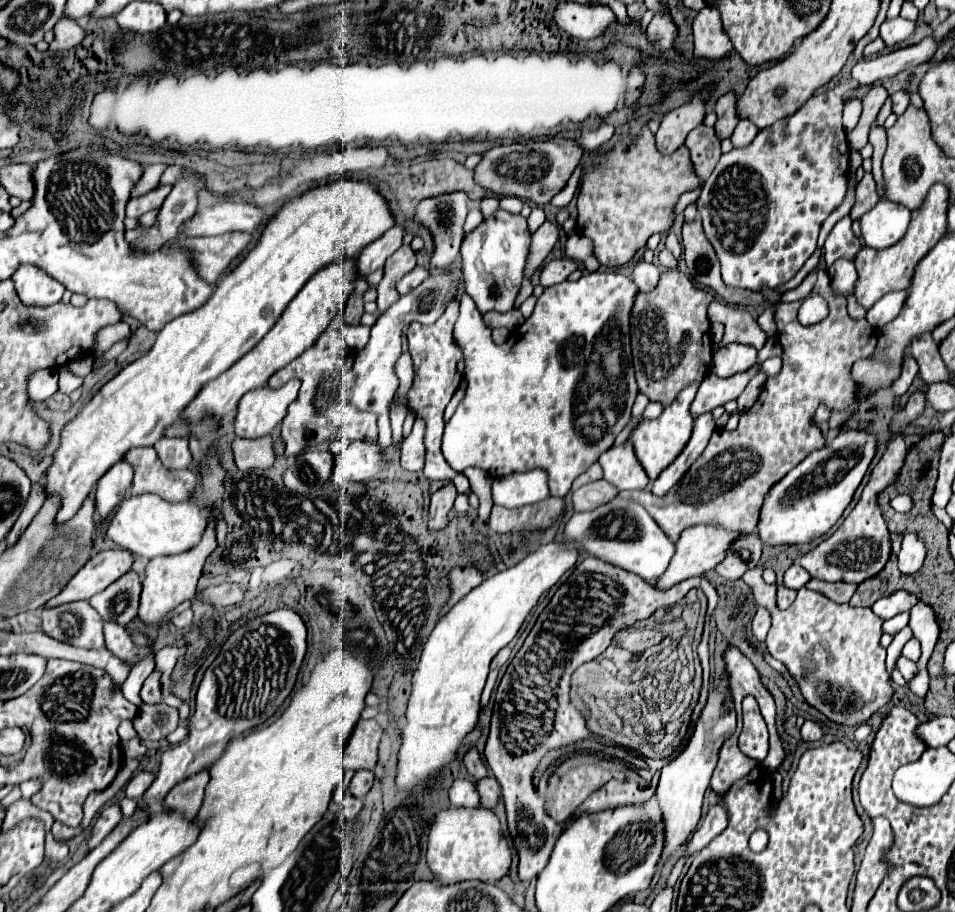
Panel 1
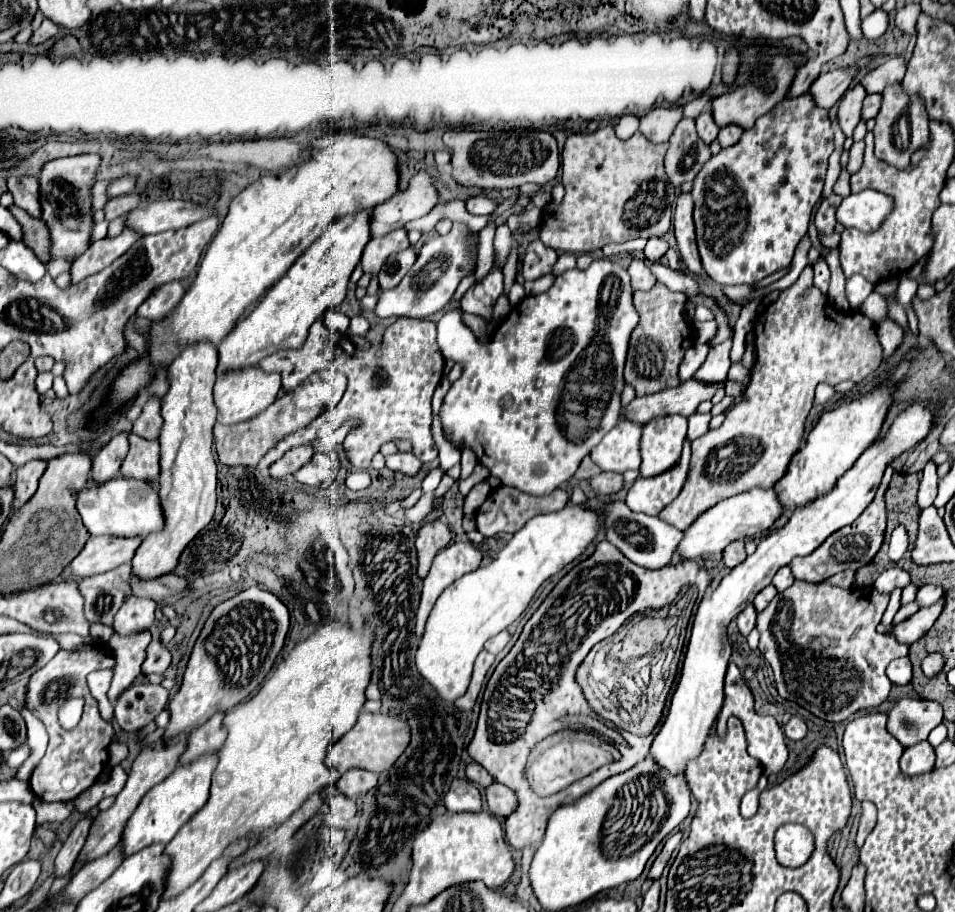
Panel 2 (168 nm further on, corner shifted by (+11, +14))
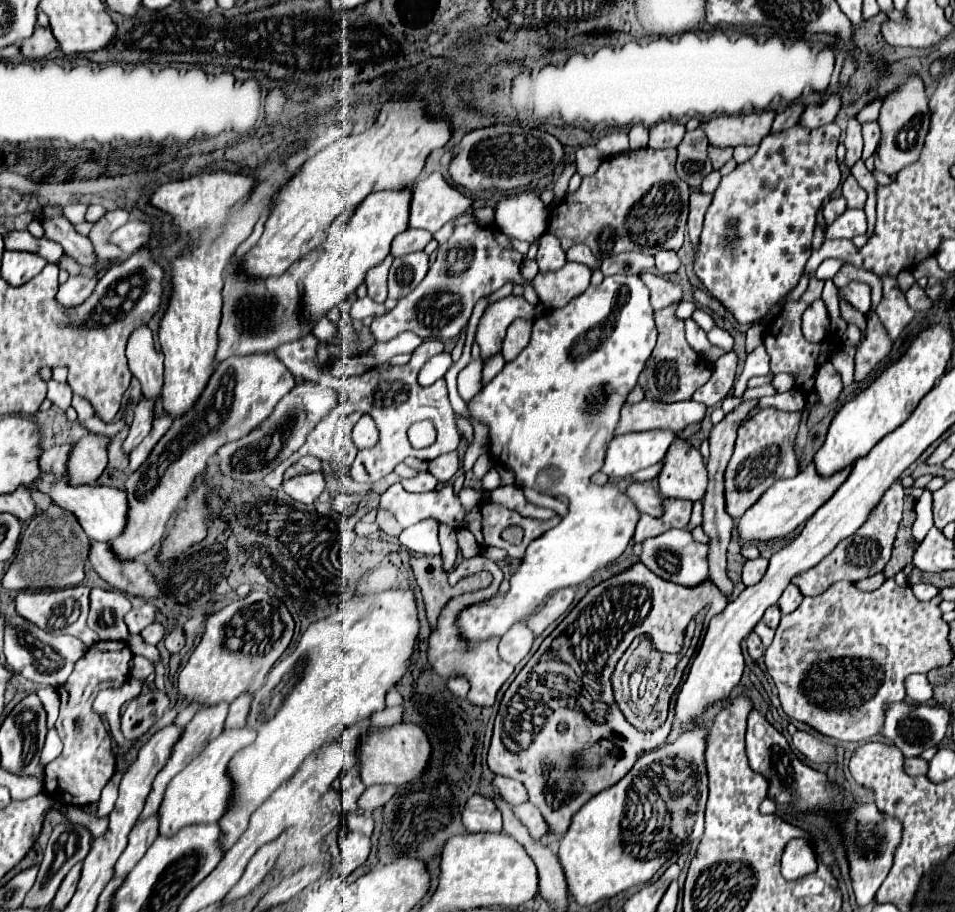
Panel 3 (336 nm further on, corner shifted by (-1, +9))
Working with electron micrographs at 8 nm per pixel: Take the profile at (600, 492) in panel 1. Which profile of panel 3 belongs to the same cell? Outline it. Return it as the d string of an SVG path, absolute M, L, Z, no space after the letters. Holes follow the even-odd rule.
M633 481L627 487L627 497L635 503L639 513L649 513L649 515L661 515L661 495L649 487L647 483L637 483Z

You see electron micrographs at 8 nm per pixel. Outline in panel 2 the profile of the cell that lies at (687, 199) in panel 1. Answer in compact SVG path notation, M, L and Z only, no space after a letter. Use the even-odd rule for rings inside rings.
M683 118L677 124L669 144L671 146L665 156L665 170L675 186L693 180L699 174L701 166L711 158L709 146L701 142L701 138L695 132L693 118Z

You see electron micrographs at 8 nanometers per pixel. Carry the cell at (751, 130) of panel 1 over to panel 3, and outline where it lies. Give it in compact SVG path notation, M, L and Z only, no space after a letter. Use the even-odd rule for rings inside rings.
M737 145L737 147L735 147L735 153L733 153L733 159L735 159L737 163L743 163L743 161L751 159L751 157L755 155L755 151L757 151L755 145Z

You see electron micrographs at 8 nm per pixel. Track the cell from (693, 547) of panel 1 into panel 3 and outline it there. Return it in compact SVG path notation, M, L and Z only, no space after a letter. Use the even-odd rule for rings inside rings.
M811 463L809 467L801 469L799 475L791 479L779 479L759 497L759 501L753 507L749 507L743 513L743 517L739 517L737 525L739 541L749 543L749 541L769 541L777 537L787 537L791 531L803 525L837 491L837 487L841 487L845 475L849 475L849 467L829 479L821 479Z

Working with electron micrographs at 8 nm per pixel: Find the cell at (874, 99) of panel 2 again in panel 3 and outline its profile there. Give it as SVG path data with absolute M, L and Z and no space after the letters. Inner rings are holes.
M867 121L863 123L863 141L865 141L865 147L863 147L863 159L871 157L877 143L879 143L879 135L881 135L881 127L877 121Z

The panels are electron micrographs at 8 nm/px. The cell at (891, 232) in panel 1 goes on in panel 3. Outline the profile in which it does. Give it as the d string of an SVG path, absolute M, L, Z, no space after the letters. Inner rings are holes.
M847 209L837 221L827 225L827 239L853 239L855 235L867 233L867 215L863 209Z

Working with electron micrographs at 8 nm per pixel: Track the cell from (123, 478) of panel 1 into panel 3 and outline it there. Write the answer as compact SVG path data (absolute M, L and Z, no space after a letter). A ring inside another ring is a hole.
M141 399L135 405L135 419L133 419L129 435L123 443L123 453L125 455L129 455L145 439L145 435L151 431L151 419L153 419L151 411L153 411L153 401L149 401L149 399Z

